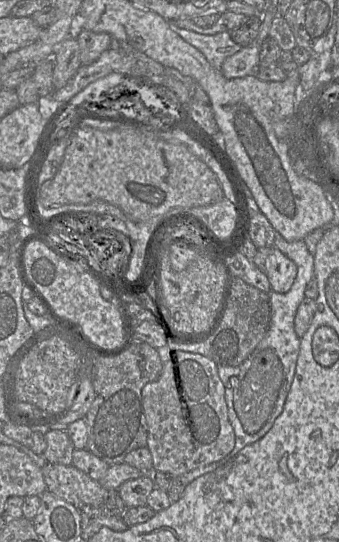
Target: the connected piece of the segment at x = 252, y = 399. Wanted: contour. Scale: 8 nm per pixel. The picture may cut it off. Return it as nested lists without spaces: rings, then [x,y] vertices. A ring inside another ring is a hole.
[[[275,231],[274,246],[296,264],[296,279],[288,292],[278,293],[271,289],[268,293],[271,305],[270,327],[253,353],[238,366],[217,365],[219,377],[225,387],[228,418],[235,432],[235,446],[226,460],[197,468],[184,475],[172,476],[183,486],[216,470],[244,447],[260,440],[272,428],[283,410],[295,375],[300,350],[301,338],[295,332],[294,319],[300,303],[305,298],[306,285],[314,278],[314,255],[309,252],[304,240],[290,242],[277,231]]]

